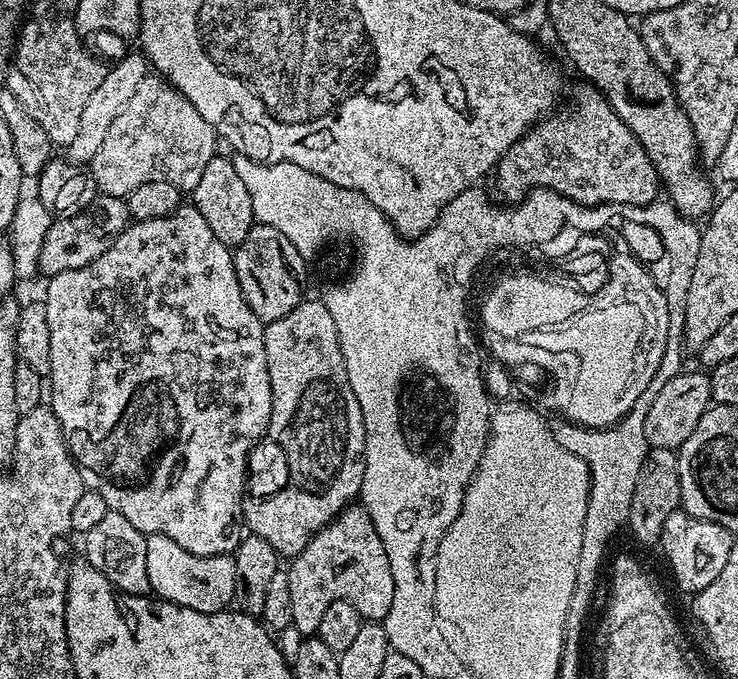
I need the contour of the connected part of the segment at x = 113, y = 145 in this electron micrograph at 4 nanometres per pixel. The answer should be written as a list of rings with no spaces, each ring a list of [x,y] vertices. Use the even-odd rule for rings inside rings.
[[[148,74],[137,85],[134,96],[125,104],[125,108],[114,118],[113,125],[106,133],[97,156],[90,163],[90,171],[96,180],[96,187],[103,195],[127,198],[138,186],[146,182],[170,182],[181,193],[191,194],[194,186],[202,179],[207,164],[218,155],[218,137],[216,131],[194,110],[194,106],[167,80],[156,74]]]

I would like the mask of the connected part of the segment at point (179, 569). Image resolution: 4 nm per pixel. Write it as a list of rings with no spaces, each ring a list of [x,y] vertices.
[[[154,534],[146,539],[146,578],[159,599],[199,612],[223,612],[234,600],[234,562],[232,556],[195,556],[182,550],[174,538]]]

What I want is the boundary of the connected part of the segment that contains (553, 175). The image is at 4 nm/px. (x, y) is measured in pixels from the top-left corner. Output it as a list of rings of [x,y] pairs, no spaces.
[[[583,87],[577,90],[569,108],[561,107],[555,114],[543,117],[528,129],[528,133],[521,140],[514,142],[510,150],[506,150],[506,154],[494,169],[496,184],[500,187],[501,194],[508,199],[505,201],[519,201],[525,194],[537,188],[549,188],[559,196],[565,196],[573,204],[582,205],[645,205],[661,195],[662,181],[650,162],[646,149],[626,126],[626,122],[618,118],[610,102],[597,88]]]

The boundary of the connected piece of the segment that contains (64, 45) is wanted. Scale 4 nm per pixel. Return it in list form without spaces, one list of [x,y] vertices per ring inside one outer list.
[[[68,18],[62,19],[66,20],[44,20],[41,24],[25,23],[23,27],[19,29],[14,55],[8,65],[8,79],[6,81],[7,91],[12,92],[14,98],[18,98],[18,102],[22,102],[22,106],[26,106],[26,111],[30,113],[30,118],[34,118],[34,122],[38,122],[38,126],[42,126],[42,130],[46,130],[46,134],[52,139],[53,145],[56,146],[60,146],[60,144],[61,146],[67,146],[77,137],[82,110],[85,109],[86,102],[90,99],[90,94],[93,94],[94,90],[98,89],[98,86],[101,85],[102,80],[106,78],[108,72],[105,61],[101,59],[100,56],[93,54],[87,43],[84,45],[83,42],[80,41],[83,40],[82,33],[76,28],[75,23]]]

